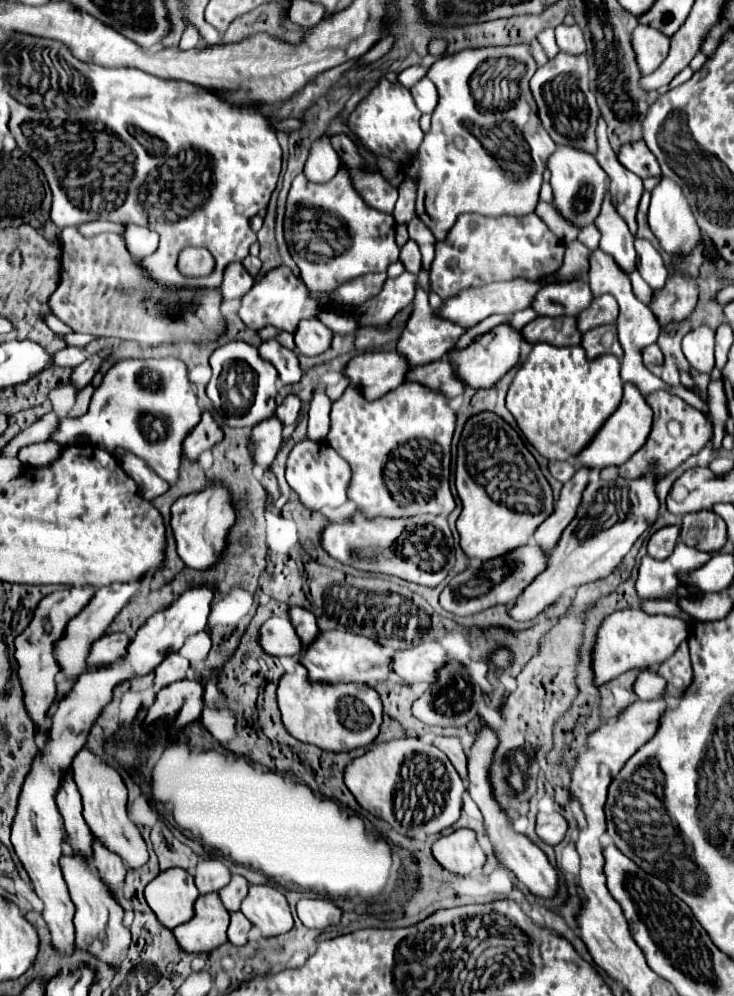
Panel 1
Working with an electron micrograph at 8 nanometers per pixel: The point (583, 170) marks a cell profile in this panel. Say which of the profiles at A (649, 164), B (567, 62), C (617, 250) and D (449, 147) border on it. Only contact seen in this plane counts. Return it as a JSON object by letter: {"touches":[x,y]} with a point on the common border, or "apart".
{"A":"apart","B":{"touches":[576,148]},"C":{"touches":[600,209]},"D":{"touches":[549,156]}}

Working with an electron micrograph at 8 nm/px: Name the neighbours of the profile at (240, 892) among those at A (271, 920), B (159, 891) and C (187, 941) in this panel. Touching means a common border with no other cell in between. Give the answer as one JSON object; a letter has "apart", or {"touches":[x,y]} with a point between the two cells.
{"A":{"touches":[244,899]},"B":"apart","C":{"touches":[223,904]}}

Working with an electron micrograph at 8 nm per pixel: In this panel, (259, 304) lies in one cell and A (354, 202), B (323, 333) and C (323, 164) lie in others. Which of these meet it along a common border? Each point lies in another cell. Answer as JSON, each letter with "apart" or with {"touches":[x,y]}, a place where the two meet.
{"A":{"touches":[304,284]},"B":{"touches":[303,320]},"C":"apart"}

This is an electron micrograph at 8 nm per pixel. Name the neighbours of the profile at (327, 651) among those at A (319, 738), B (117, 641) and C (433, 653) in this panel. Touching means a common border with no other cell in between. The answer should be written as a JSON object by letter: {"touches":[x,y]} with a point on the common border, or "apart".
{"A":{"touches":[327,682]},"B":"apart","C":{"touches":[390,662]}}

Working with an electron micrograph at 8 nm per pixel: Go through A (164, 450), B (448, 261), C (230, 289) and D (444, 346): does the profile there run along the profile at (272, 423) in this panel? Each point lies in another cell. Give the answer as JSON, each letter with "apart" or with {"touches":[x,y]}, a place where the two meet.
{"A":"apart","B":"apart","C":"apart","D":"apart"}

